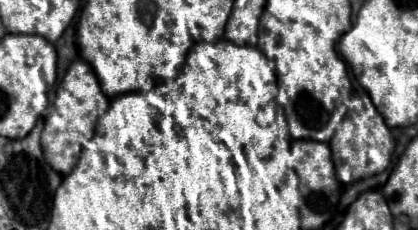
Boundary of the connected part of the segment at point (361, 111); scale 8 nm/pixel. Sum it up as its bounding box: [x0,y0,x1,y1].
[330,94,394,184]

